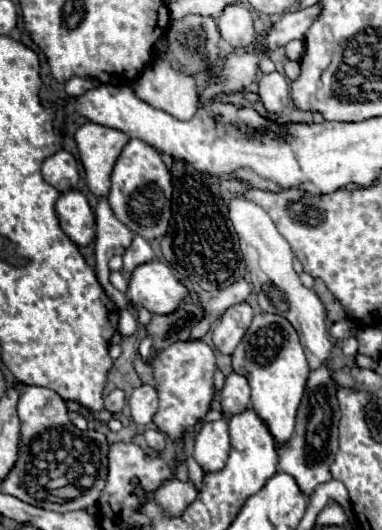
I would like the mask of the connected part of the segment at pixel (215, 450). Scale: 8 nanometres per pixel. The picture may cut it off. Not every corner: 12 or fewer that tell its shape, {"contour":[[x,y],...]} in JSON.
{"contour":[[228,420],[206,422],[196,434],[194,460],[220,470],[230,452]]}

